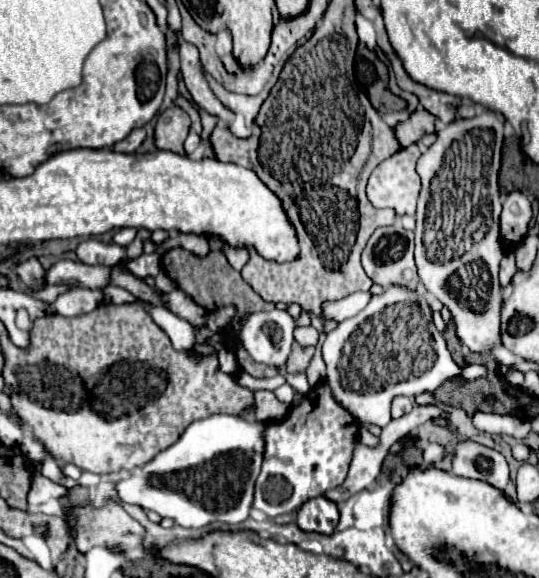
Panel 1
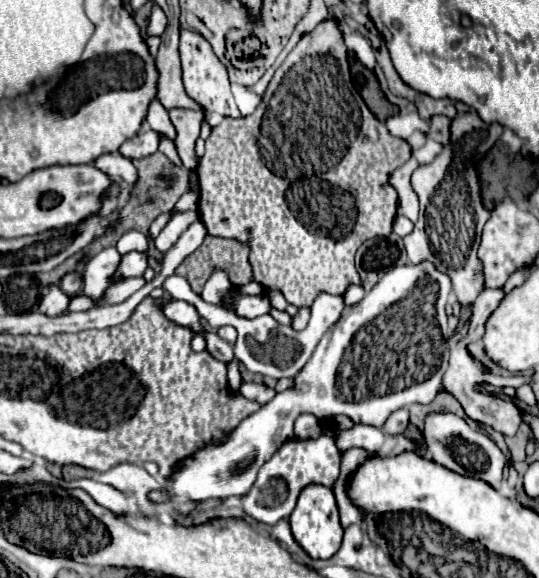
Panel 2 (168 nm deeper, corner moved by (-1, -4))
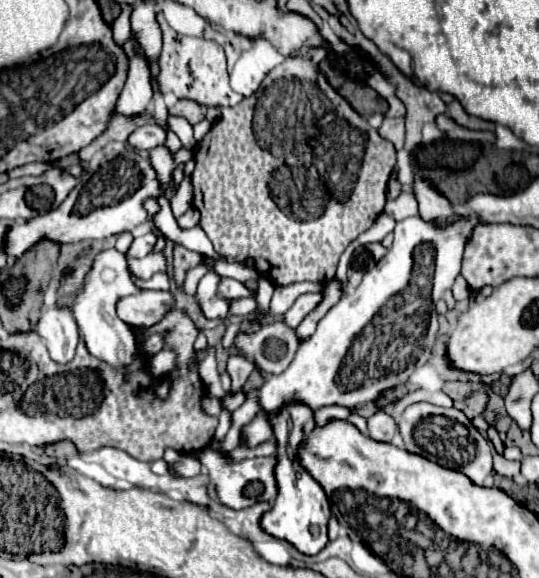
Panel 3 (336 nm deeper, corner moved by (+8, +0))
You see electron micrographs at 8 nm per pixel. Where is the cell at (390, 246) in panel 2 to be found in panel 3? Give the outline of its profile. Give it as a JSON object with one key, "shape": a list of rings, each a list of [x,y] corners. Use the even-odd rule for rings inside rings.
{"shape":[[[375,242],[375,244],[367,244],[367,246],[361,246],[355,250],[353,258],[351,258],[351,264],[349,264],[349,270],[347,270],[347,276],[349,276],[349,284],[353,288],[357,288],[361,284],[361,278],[363,274],[373,268],[385,254],[387,250],[383,248],[381,242]]]}

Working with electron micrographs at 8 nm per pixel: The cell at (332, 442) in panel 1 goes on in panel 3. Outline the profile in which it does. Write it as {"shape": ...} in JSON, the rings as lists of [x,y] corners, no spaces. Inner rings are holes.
{"shape":[[[205,448],[201,452],[199,460],[207,468],[209,478],[215,484],[217,502],[221,502],[223,506],[233,508],[233,510],[241,510],[241,508],[253,506],[255,502],[261,502],[261,500],[267,500],[267,502],[275,500],[275,494],[277,494],[277,484],[275,484],[275,476],[273,476],[275,456],[233,462],[229,456],[223,456],[219,452],[213,452],[213,450]]]}

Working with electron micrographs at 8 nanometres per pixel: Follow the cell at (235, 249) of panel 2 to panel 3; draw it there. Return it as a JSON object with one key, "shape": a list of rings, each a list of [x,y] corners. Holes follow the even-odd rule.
{"shape":[[[175,246],[173,250],[173,268],[175,268],[175,280],[177,284],[183,284],[185,270],[201,264],[201,254],[187,250],[185,246]]]}

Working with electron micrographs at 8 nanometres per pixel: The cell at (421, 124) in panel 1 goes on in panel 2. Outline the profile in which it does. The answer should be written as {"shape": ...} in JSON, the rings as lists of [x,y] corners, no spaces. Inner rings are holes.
{"shape":[[[432,116],[428,136],[440,144],[448,144],[450,140],[450,120],[446,116]]]}

